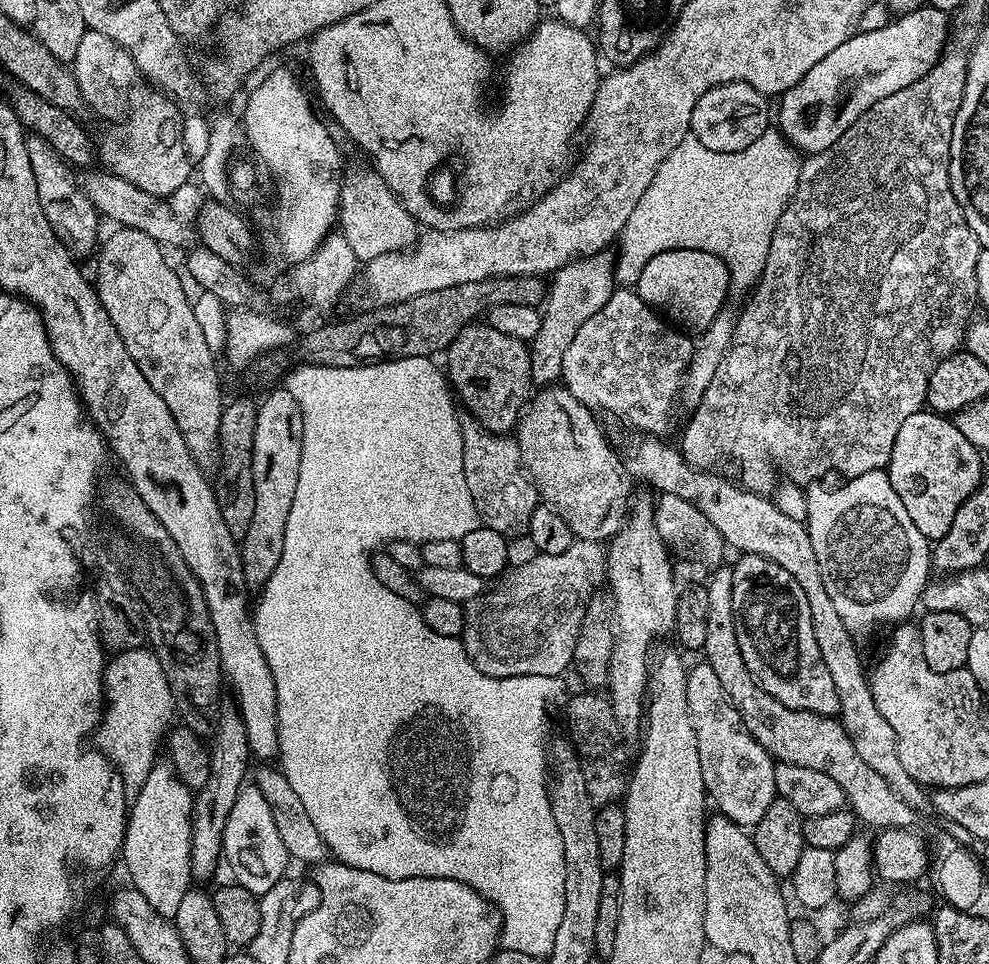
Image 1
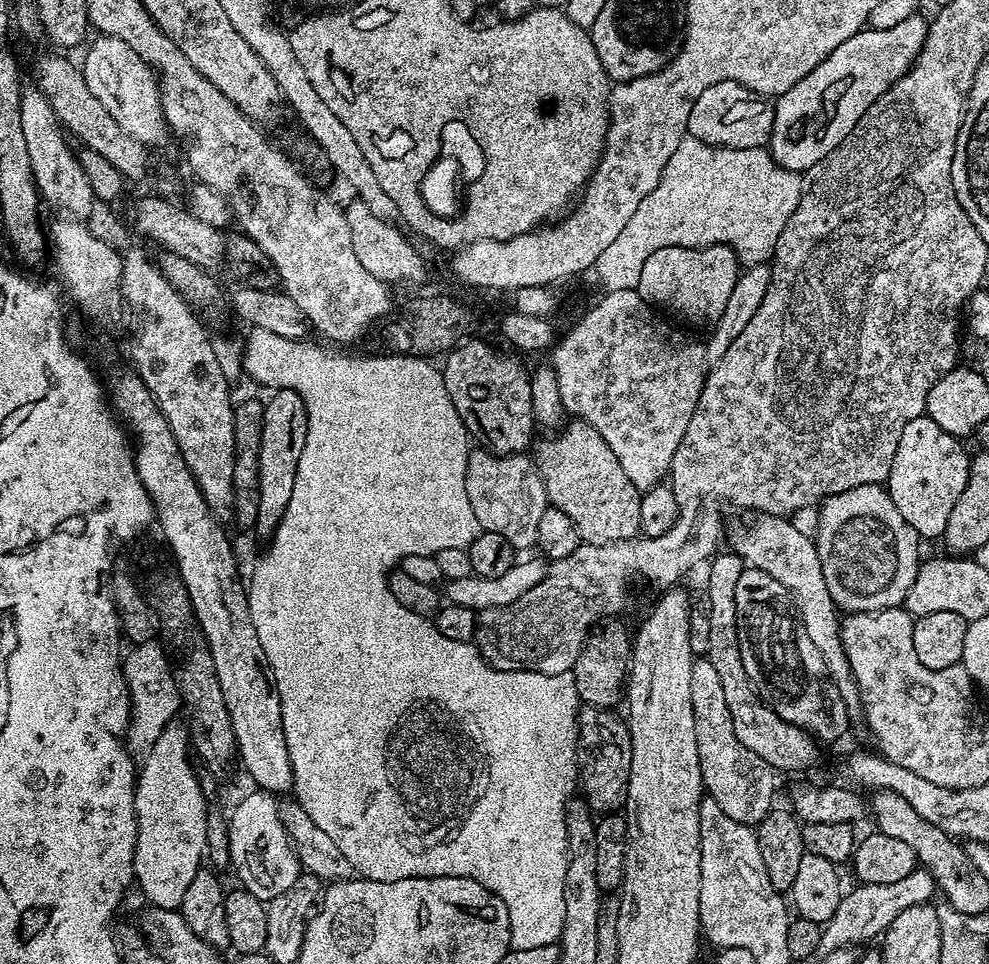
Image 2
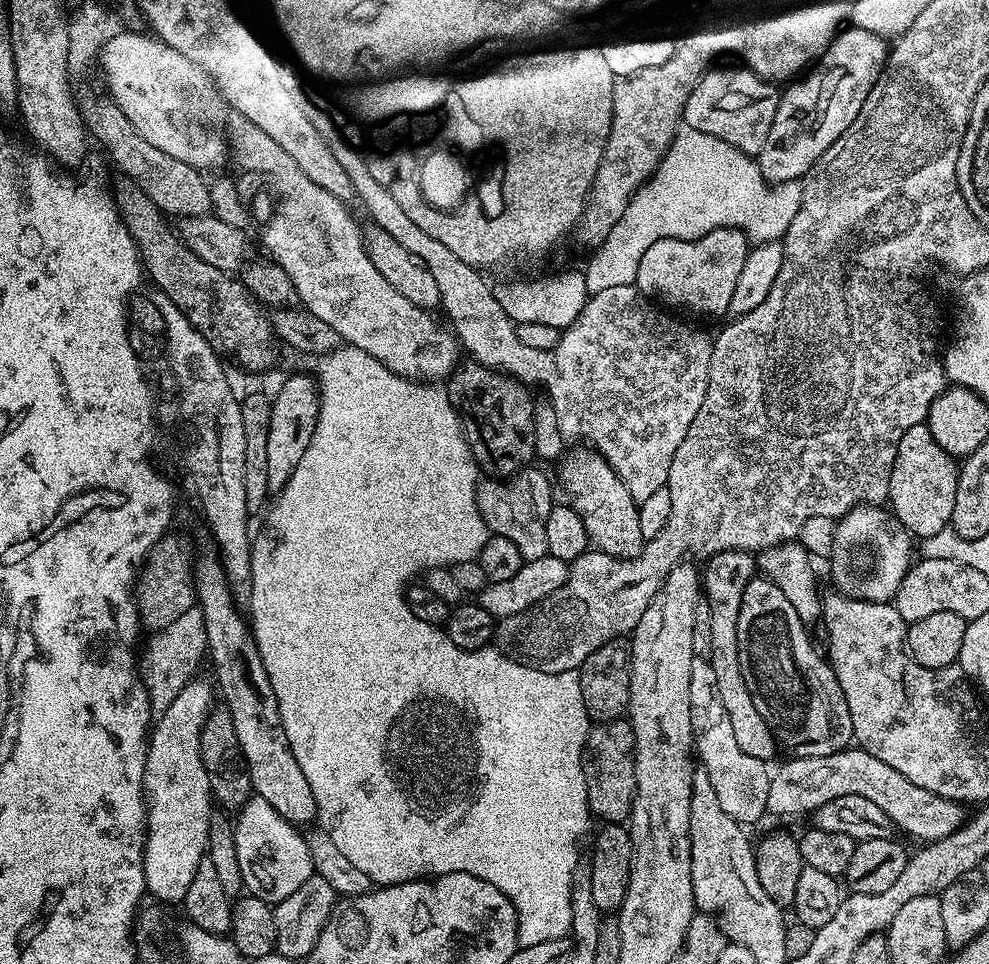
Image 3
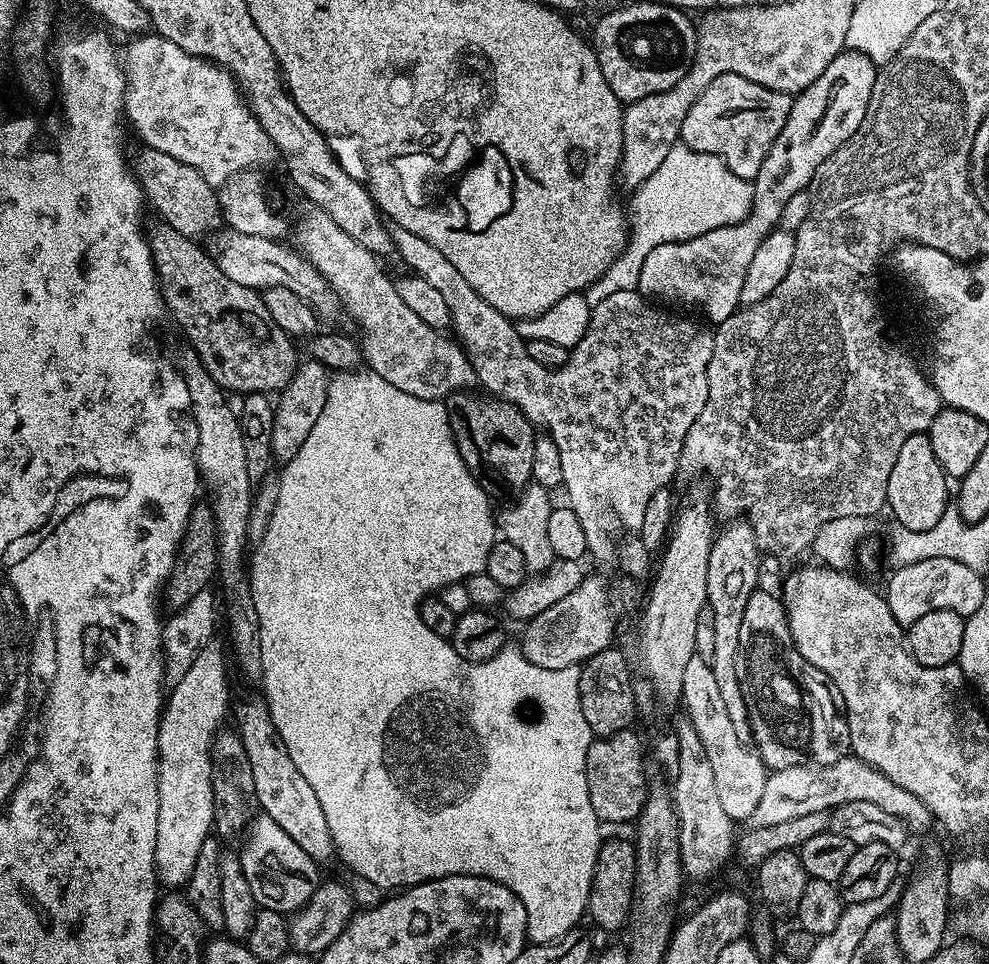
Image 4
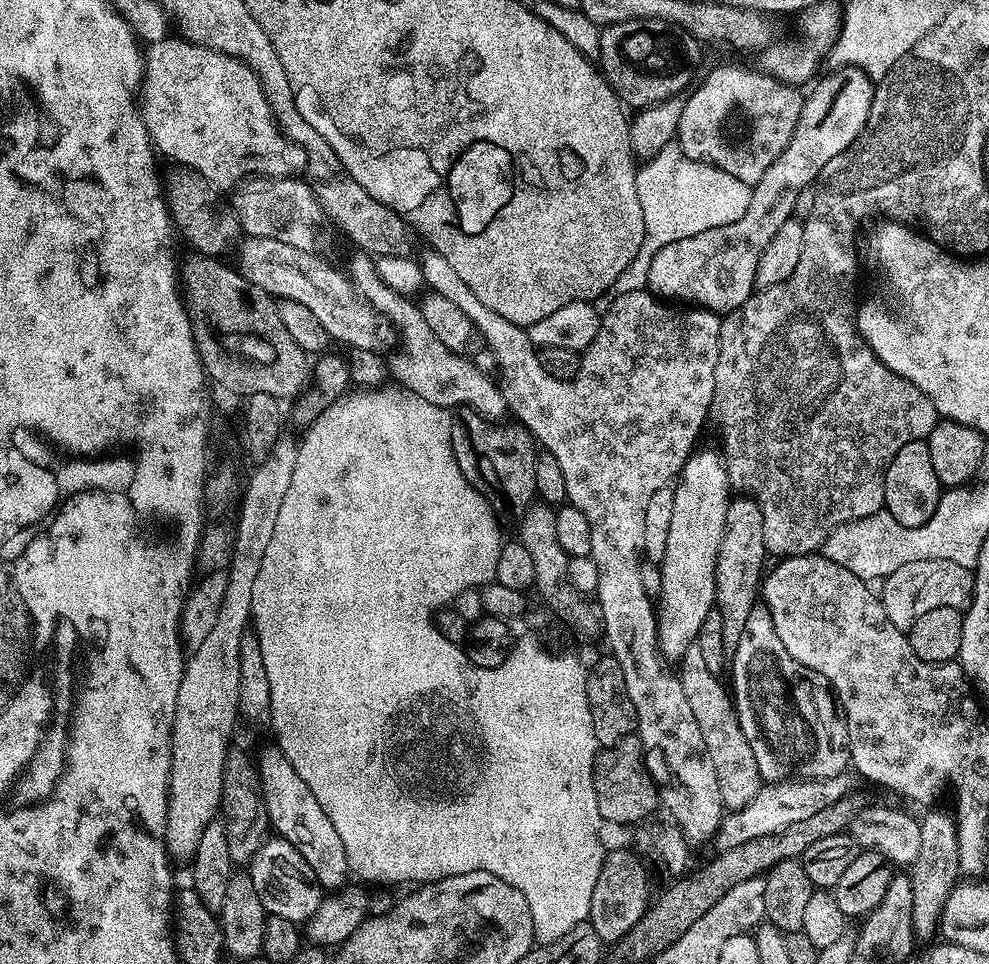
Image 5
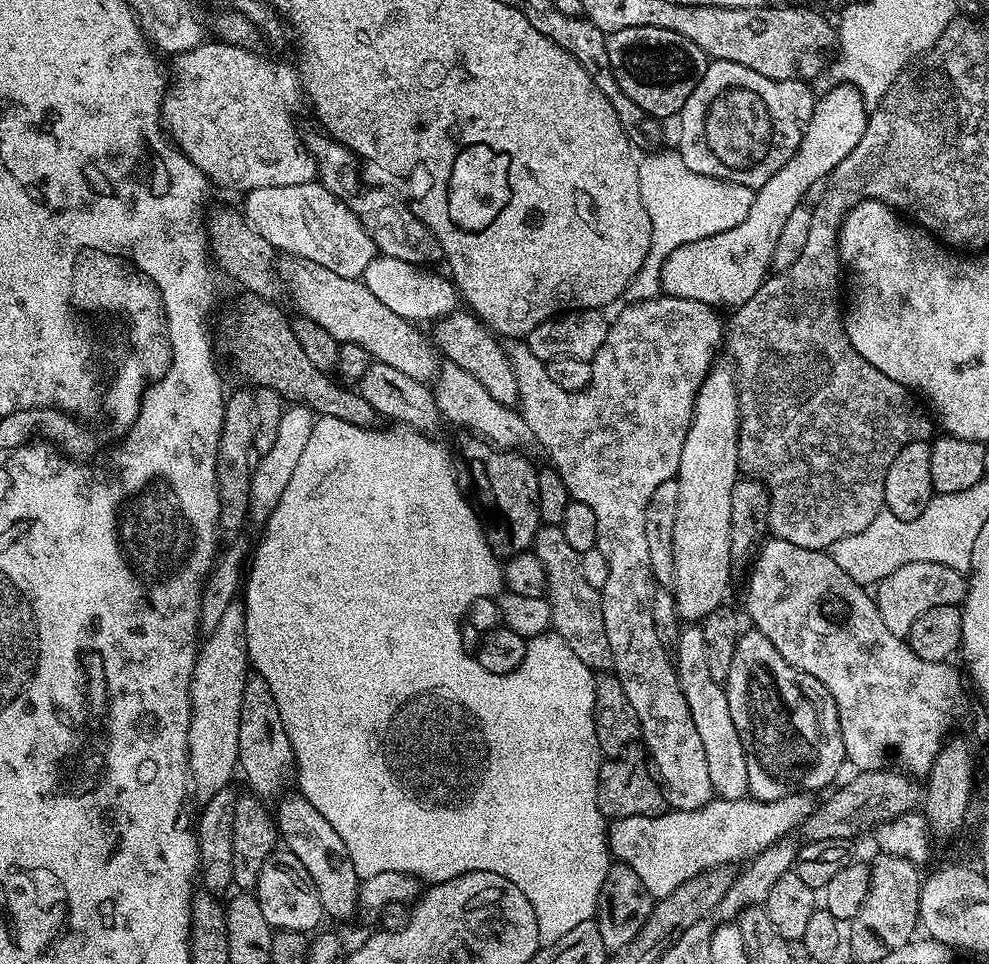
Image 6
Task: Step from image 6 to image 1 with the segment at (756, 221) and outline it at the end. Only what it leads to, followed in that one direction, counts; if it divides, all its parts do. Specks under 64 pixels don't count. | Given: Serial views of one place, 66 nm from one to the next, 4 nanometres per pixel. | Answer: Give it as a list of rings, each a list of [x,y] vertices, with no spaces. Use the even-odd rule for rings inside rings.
[[[921,6],[913,12],[889,19],[881,29],[869,32],[860,30],[849,36],[842,46],[838,46],[838,50],[830,50],[830,54],[826,54],[818,66],[811,68],[795,86],[779,97],[779,131],[784,133],[793,148],[804,154],[821,152],[834,146],[834,142],[838,142],[838,138],[842,138],[842,134],[846,134],[846,130],[850,130],[850,126],[854,126],[854,122],[858,122],[858,118],[866,114],[874,102],[882,102],[882,98],[894,94],[899,88],[910,86],[910,82],[922,78],[922,74],[934,67],[950,40],[948,20],[949,13],[931,6]],[[679,248],[678,250],[666,250],[662,254],[654,254],[638,282],[634,285],[634,291],[651,308],[663,314],[673,325],[684,330],[696,328],[703,330],[718,318],[720,312],[725,311],[727,300],[730,300],[730,270],[722,258],[710,254],[706,250],[690,250]]]

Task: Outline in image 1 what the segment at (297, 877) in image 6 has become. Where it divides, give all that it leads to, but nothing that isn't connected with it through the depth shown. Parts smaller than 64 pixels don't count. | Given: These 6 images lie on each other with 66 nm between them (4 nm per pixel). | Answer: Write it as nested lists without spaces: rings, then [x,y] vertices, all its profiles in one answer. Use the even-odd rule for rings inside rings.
[[[259,787],[241,788],[234,807],[230,809],[224,831],[223,859],[232,867],[235,883],[250,890],[257,898],[266,895],[278,881],[285,879],[287,872],[284,871],[290,865],[290,857],[286,846],[282,846],[282,834],[278,834],[270,802],[266,802]]]

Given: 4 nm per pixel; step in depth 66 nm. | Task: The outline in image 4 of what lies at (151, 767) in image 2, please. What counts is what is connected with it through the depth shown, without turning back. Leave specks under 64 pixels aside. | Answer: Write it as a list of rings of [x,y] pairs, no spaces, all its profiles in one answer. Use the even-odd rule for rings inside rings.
[[[219,642],[207,644],[194,660],[194,666],[182,674],[182,678],[171,685],[170,691],[166,696],[164,713],[160,715],[160,733],[158,734],[158,838],[154,848],[156,858],[156,875],[159,883],[165,889],[176,890],[181,886],[187,885],[190,874],[194,874],[194,862],[198,862],[198,850],[202,850],[202,842],[210,839],[214,832],[216,815],[214,814],[214,794],[212,793],[212,743],[216,733],[221,731],[224,715],[230,712],[230,700],[228,704],[228,664],[224,661],[224,648]]]

